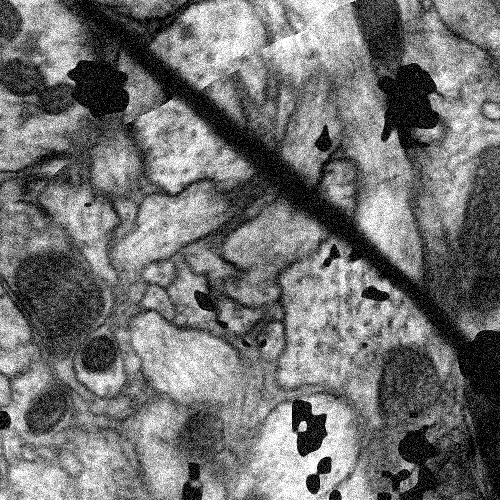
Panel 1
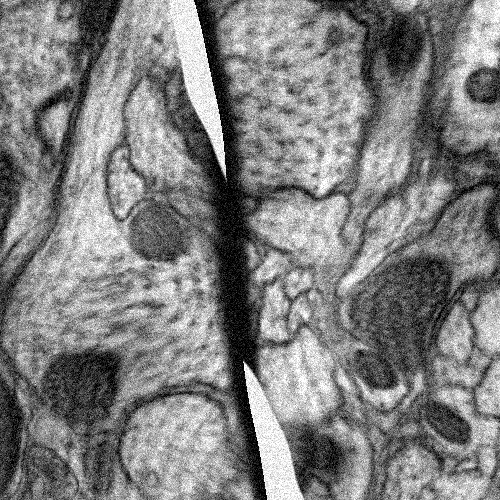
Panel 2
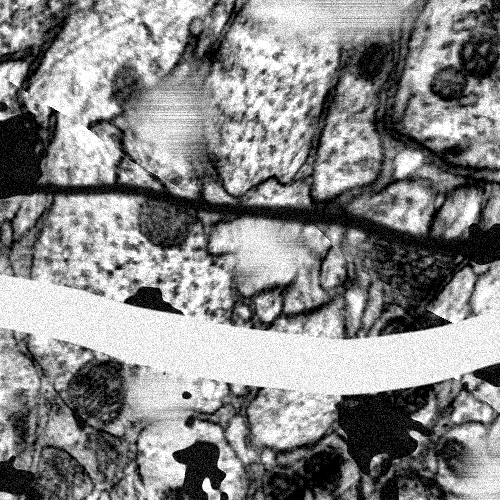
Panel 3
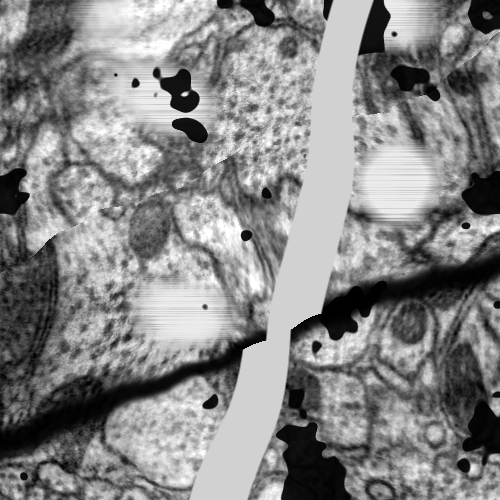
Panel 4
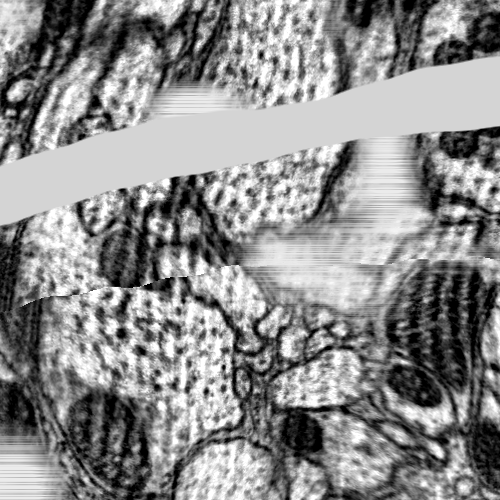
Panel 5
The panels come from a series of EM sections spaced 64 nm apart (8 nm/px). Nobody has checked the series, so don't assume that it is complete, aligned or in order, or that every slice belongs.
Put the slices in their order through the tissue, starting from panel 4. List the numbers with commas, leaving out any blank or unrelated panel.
4, 5, 1, 2, 3

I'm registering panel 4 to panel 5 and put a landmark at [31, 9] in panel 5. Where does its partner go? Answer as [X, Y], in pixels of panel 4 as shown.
[4, 46]

